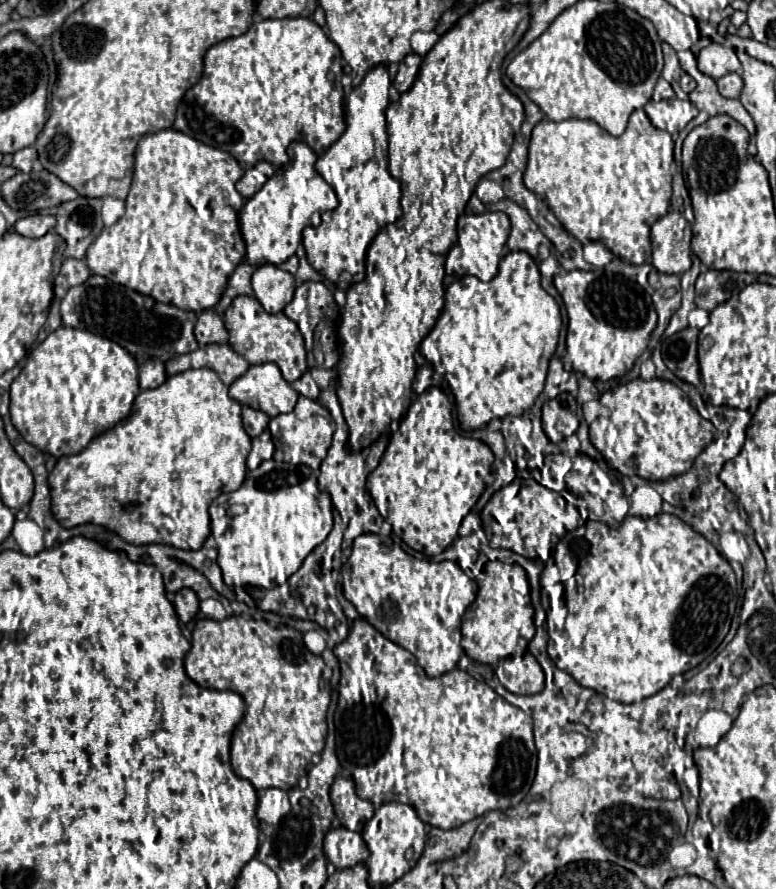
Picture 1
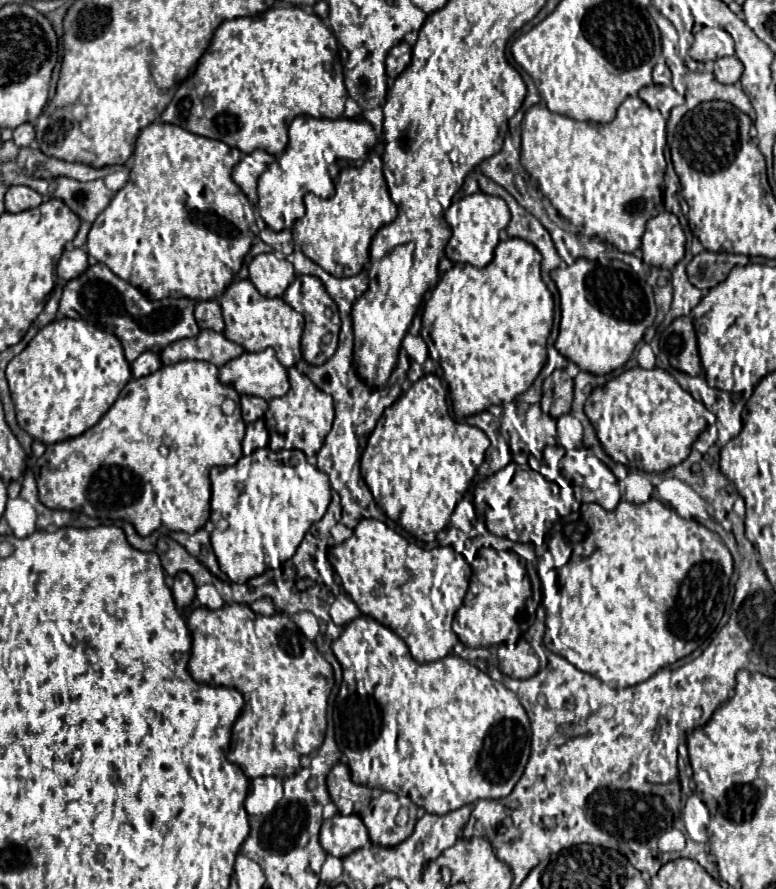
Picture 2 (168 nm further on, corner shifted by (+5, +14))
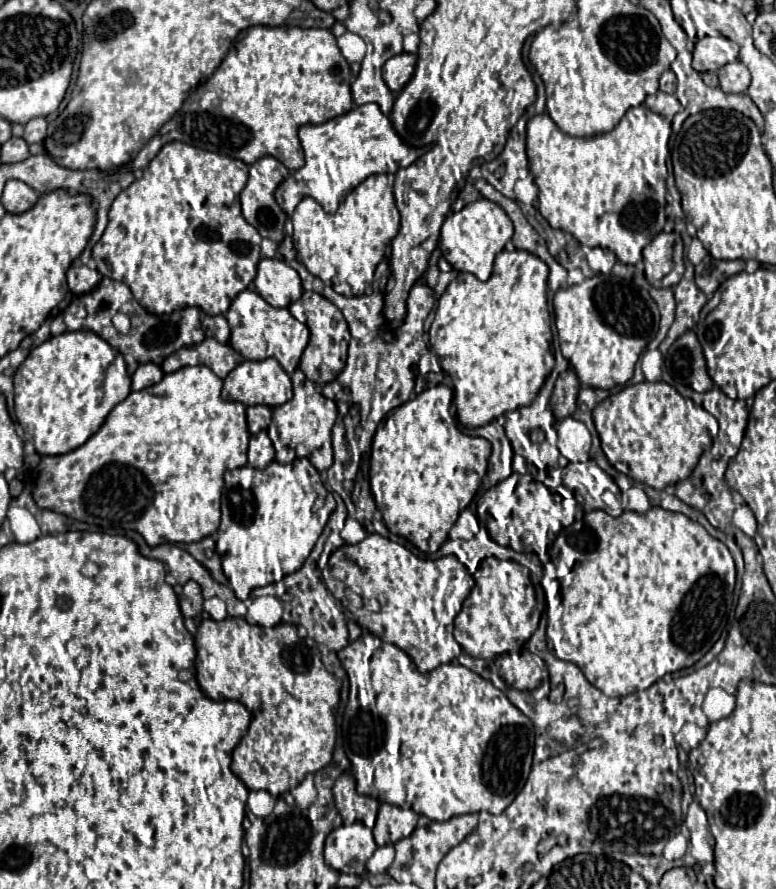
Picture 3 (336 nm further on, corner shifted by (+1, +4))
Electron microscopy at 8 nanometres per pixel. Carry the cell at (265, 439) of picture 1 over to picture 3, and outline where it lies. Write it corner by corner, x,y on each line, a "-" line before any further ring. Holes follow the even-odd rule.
262,430
250,438
250,448
248,448
248,464
252,468
264,468
274,460
274,446
268,438
268,432

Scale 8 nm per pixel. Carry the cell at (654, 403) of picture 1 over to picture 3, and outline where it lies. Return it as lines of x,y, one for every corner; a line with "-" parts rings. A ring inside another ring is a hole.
640,382
626,386
600,402
594,412
594,424
608,462
628,478
664,490
686,480
700,456
710,450
719,424
702,406
680,396
666,382

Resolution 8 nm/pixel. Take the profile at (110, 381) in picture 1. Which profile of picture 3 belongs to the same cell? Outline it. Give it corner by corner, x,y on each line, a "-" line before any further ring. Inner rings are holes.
64,332
36,346
18,366
13,378
14,412
24,430
24,438
34,444
40,456
58,456
82,446
98,432
110,410
130,394
130,376
124,356
94,332

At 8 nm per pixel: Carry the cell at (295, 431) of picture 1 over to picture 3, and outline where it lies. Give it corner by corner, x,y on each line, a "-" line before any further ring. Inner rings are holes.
296,370
292,374
294,396
282,406
272,410
272,421
267,428
275,449
275,460
282,464
291,463
296,458
308,458
318,472
332,466
332,426
336,422
338,410
330,398
324,398
316,384
310,382
304,372

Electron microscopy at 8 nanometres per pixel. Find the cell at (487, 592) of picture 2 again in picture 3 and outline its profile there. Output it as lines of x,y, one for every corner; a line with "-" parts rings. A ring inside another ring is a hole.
486,558
484,562
480,562
480,570
476,570
474,574
474,582
476,584
470,596
464,600
460,614
454,618
456,642
462,646
466,654
484,660
492,660
500,654
506,654
510,646
512,650
519,649
518,646
522,646
530,638
532,626
534,630
538,628
538,618
540,618
538,614
534,614
536,596
529,570
524,570
524,566
513,560

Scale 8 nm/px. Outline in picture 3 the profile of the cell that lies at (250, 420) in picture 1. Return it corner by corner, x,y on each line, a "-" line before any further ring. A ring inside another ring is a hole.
248,406
246,418
248,418
250,432
258,434
260,430
266,430
270,426
270,416
272,416
272,410
268,406

